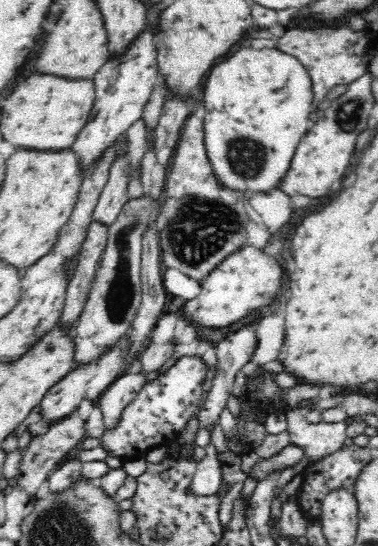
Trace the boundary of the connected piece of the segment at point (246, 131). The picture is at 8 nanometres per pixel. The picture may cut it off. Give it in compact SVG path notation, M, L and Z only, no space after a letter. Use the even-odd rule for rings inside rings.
M272 47L256 49L240 48L230 58L222 58L213 65L204 88L206 107L203 118L204 142L208 158L212 163L218 180L226 188L264 192L278 188L282 176L290 168L294 150L310 128L314 100L313 84L307 68L288 52Z

